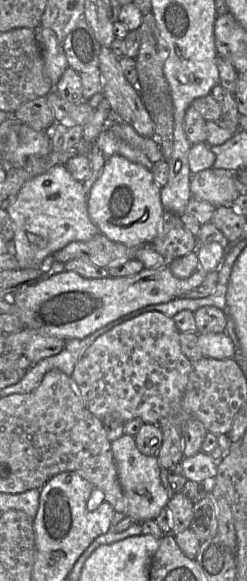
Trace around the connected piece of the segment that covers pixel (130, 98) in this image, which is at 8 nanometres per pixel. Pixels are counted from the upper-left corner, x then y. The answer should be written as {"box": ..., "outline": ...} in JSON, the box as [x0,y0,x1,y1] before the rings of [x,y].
{"box":[99,47,154,138],"outline":[[[101,47],[99,70],[103,80],[102,93],[111,107],[103,129],[108,129],[115,123],[127,123],[141,136],[153,138],[154,122],[141,100],[137,87],[128,82],[118,57],[109,47]]]}

